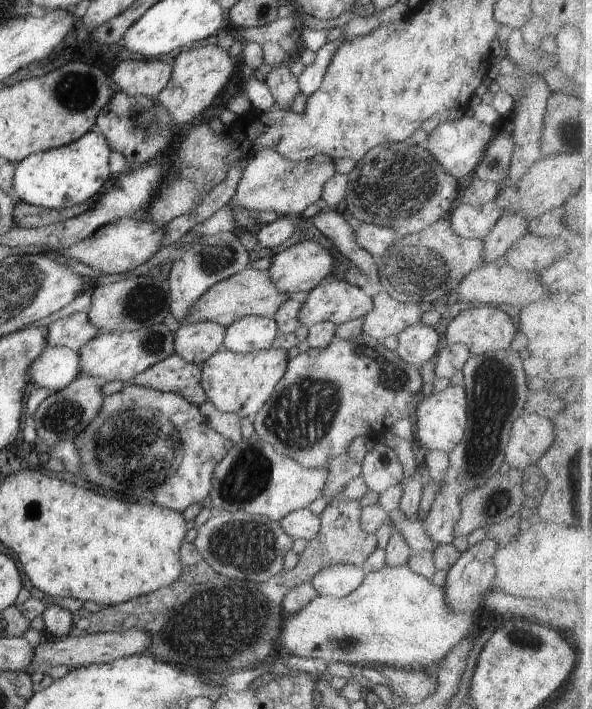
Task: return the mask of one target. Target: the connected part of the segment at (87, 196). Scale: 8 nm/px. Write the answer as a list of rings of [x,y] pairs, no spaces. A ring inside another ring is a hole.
[[[96,128],[63,147],[32,153],[17,163],[13,176],[16,201],[49,209],[63,209],[80,203],[92,204],[113,178],[108,167],[111,148]]]

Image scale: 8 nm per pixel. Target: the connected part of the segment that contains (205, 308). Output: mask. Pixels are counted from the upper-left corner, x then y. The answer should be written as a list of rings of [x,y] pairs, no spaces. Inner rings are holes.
[[[248,267],[206,290],[180,322],[171,325],[172,328],[180,328],[187,324],[210,321],[227,327],[246,315],[272,317],[282,303],[291,297],[289,294],[278,292],[275,289],[267,270],[259,271]]]

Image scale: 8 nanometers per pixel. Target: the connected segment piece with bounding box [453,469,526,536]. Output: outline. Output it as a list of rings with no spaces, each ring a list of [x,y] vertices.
[[[510,469],[507,474],[498,472],[488,478],[481,487],[467,492],[461,500],[462,514],[453,528],[454,536],[468,536],[476,528],[495,525],[519,514],[526,497],[522,491],[522,476],[523,471],[516,469]]]

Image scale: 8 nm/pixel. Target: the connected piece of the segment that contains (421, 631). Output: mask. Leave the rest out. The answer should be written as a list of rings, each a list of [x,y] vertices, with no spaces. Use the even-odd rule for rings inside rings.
[[[385,565],[380,570],[366,573],[364,580],[360,583],[360,586],[347,594],[346,597],[334,598],[326,595],[316,595],[308,604],[304,605],[295,614],[284,615],[284,620],[281,622],[281,633],[279,634],[279,651],[290,655],[296,655],[304,658],[322,658],[326,663],[328,662],[345,662],[349,665],[355,664],[356,666],[384,666],[388,665],[391,667],[400,667],[404,670],[419,671],[426,667],[431,667],[434,663],[440,664],[443,658],[460,642],[464,637],[470,637],[472,632],[475,632],[475,625],[472,626],[471,622],[474,614],[469,615],[468,613],[458,613],[452,609],[447,600],[444,587],[439,587],[434,584],[432,580],[417,575],[409,566],[400,565],[397,567],[389,567]]]

